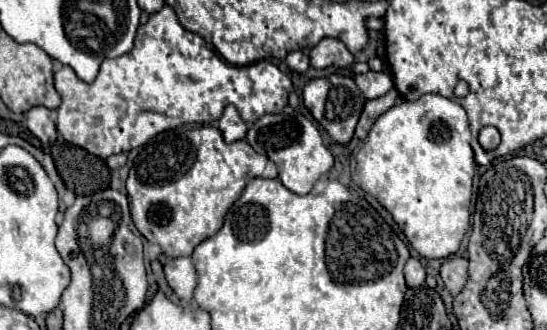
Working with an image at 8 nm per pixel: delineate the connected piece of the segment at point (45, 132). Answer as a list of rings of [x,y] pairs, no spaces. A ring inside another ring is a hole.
[[[32,107],[26,113],[26,125],[34,137],[42,143],[52,143],[56,139],[56,125],[50,117],[50,109],[46,107]]]

